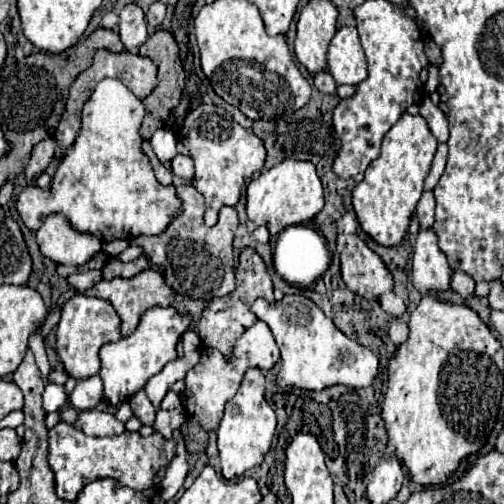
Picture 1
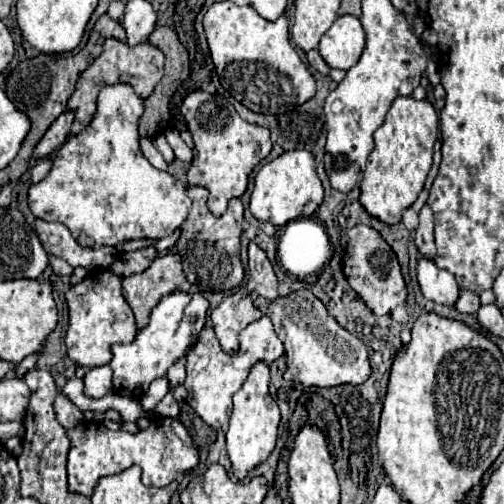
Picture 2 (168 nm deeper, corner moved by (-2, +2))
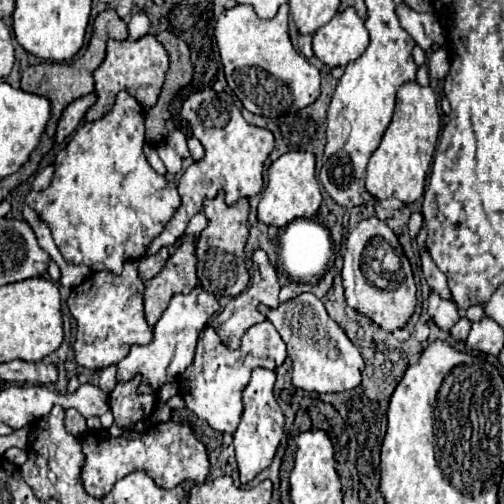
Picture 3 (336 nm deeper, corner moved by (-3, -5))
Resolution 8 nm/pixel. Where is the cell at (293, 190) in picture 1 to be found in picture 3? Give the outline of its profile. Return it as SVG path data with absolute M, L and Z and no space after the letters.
M286 152L268 168L268 186L258 204L258 222L284 228L292 220L312 218L322 202L320 182L314 174L314 156L310 152Z

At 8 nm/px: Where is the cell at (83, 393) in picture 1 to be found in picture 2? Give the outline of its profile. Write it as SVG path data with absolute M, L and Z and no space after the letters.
M109 365L93 367L85 373L85 395L87 397L105 397L111 391L113 391L113 385L111 385Z

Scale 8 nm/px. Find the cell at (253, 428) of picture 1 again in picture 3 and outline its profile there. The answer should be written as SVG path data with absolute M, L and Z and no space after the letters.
M256 368L252 372L252 380L242 392L244 412L238 430L234 432L234 448L236 448L236 462L240 470L240 482L248 484L258 472L272 464L280 438L284 434L284 414L272 394L272 386L276 382L276 374L266 368Z

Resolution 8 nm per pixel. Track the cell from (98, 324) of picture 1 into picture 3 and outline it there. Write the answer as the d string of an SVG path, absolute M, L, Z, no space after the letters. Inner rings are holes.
M126 262L120 276L102 270L94 272L88 280L84 280L84 284L72 288L72 294L66 304L78 324L74 354L80 366L100 370L118 364L128 354L130 346L148 344L152 340L152 330L144 320L142 292L144 282L138 278L136 262ZM118 278L122 278L124 282L116 284Z

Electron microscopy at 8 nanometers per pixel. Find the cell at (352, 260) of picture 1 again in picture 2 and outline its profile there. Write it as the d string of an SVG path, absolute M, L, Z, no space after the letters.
M355 225L341 241L343 245L343 273L351 289L365 301L375 315L389 315L395 307L407 303L407 285L401 275L399 261L383 237L369 225Z

